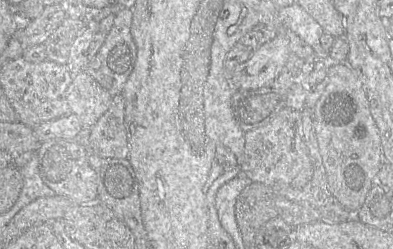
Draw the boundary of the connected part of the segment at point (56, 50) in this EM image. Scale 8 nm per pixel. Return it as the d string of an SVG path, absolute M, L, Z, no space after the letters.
M66 17L44 42L47 59L58 64L67 64L72 43L86 27L85 19Z

